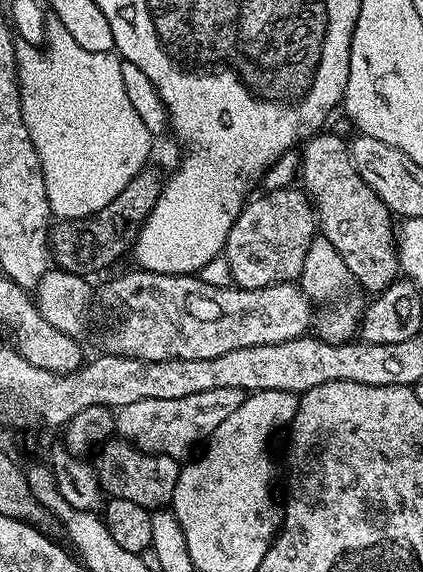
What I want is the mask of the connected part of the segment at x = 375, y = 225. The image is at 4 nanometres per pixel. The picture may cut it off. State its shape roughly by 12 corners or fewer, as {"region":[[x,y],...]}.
{"region":[[329,131],[299,178],[320,235],[376,294],[400,273],[393,213]]}

